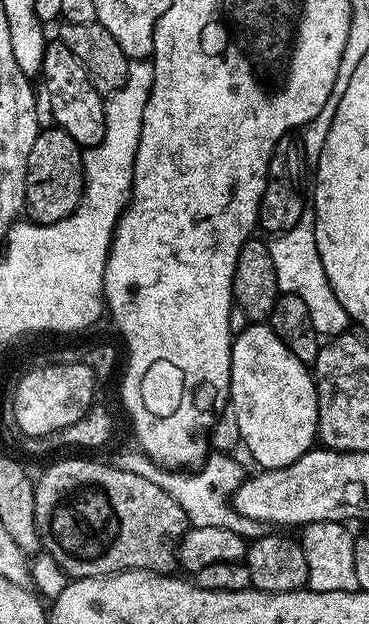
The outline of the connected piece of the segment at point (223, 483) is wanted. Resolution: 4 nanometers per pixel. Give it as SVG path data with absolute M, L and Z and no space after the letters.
M120 446L109 455L105 455L104 461L110 468L119 469L120 472L135 473L144 480L156 484L158 488L163 488L164 492L168 492L185 510L187 523L192 528L228 528L247 540L260 538L268 532L265 523L254 521L250 517L242 517L234 510L232 499L235 491L246 479L246 471L244 472L241 464L233 459L233 455L213 451L207 455L206 460L197 470L181 471L161 466L158 462L152 461L140 448L132 448Z

